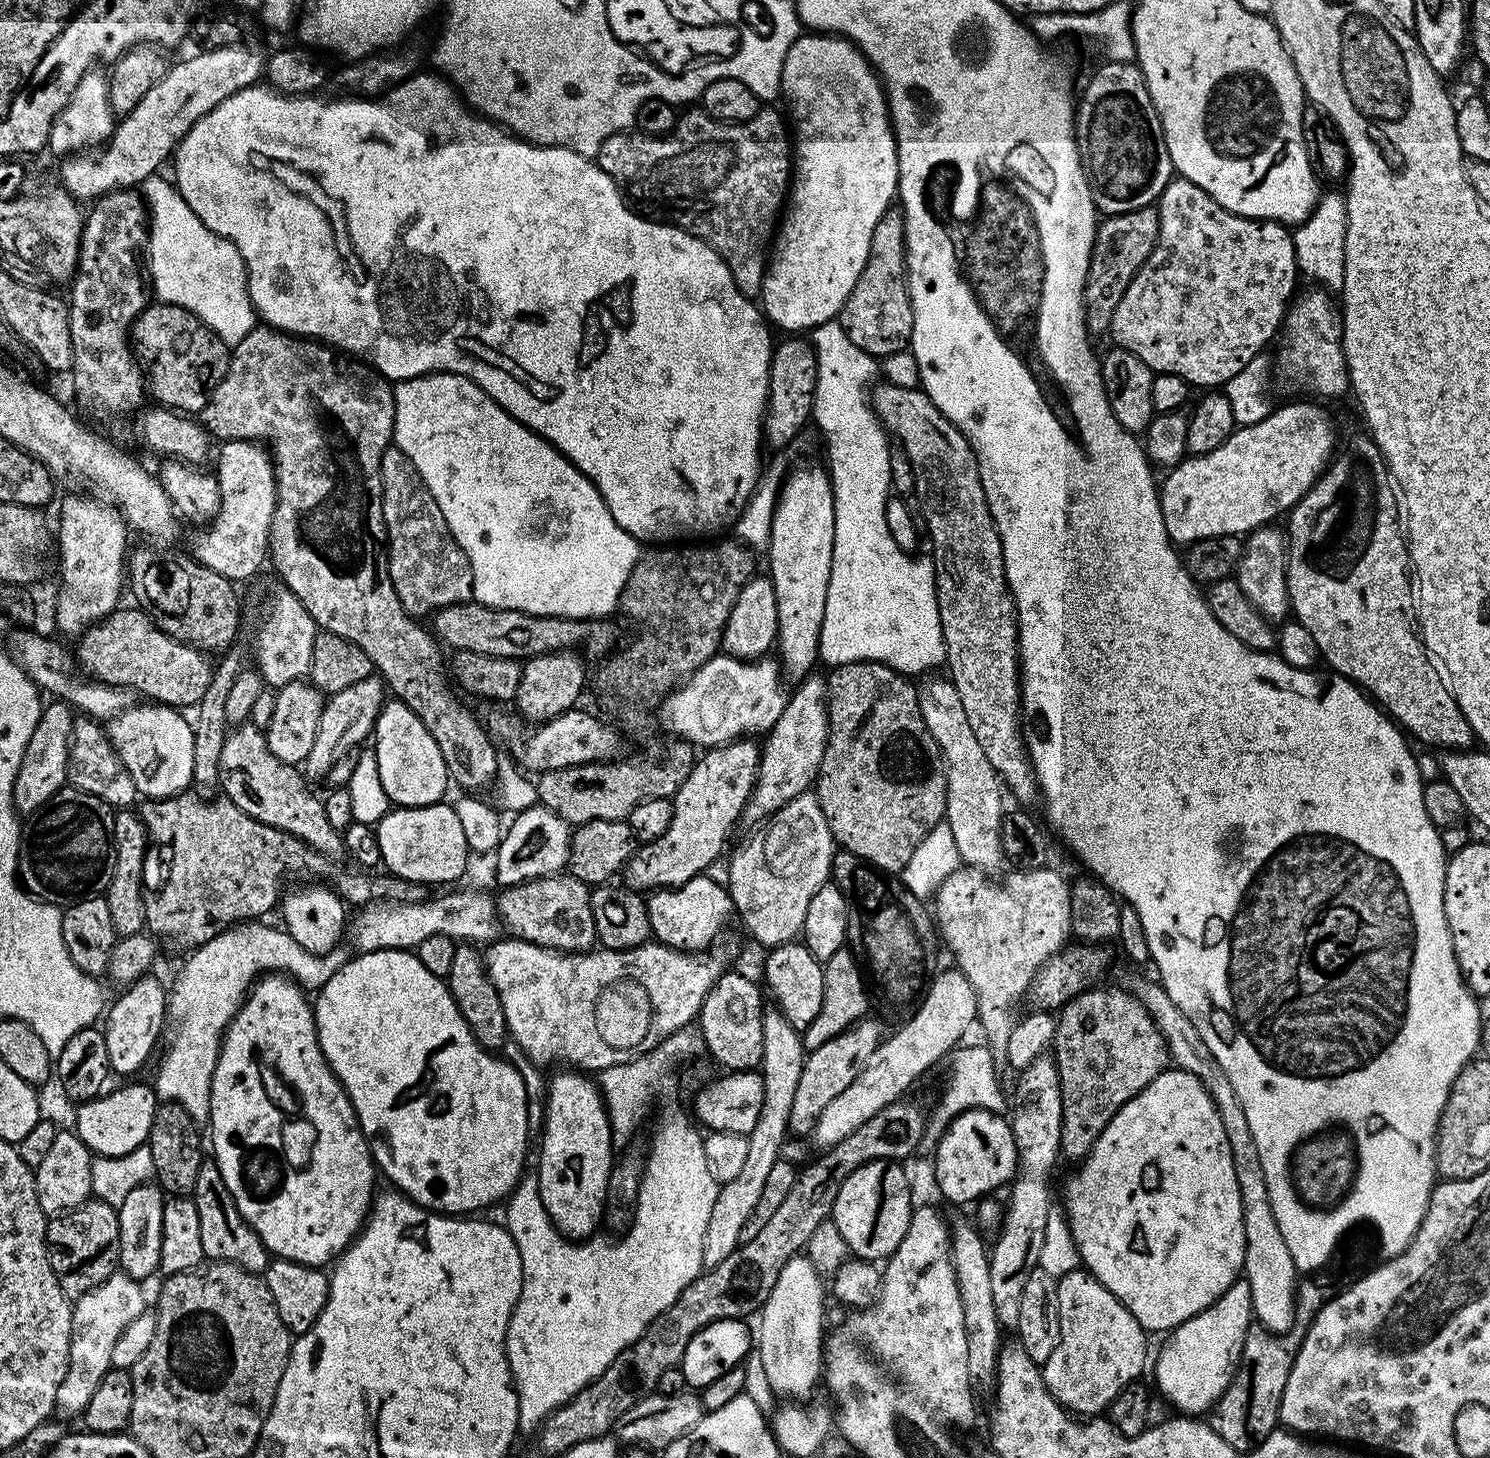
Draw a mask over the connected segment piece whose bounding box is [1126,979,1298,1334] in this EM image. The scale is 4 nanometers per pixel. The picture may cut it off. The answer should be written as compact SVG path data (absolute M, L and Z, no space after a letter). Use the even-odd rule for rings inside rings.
M1155 979L1152 980L1132 980L1126 984L1127 991L1144 1003L1146 1010L1151 1014L1153 1022L1164 1036L1164 1041L1168 1043L1171 1063L1194 1074L1206 1086L1210 1098L1214 1098L1214 1106L1218 1106L1222 1126L1226 1129L1226 1142L1230 1142L1234 1174L1238 1178L1238 1190L1242 1194L1242 1222L1246 1234L1242 1276L1250 1286L1255 1323L1262 1325L1267 1332L1289 1332L1296 1321L1298 1269L1294 1258L1290 1258L1286 1238L1282 1238L1282 1230L1278 1230L1278 1222L1274 1219L1274 1206L1270 1206L1266 1190L1266 1174L1262 1174L1262 1162L1258 1158L1258 1146L1254 1142L1254 1133L1250 1130L1246 1110L1242 1110L1242 1102L1238 1102L1238 1094L1234 1094L1234 1086L1230 1086L1226 1070L1218 1066L1214 1054L1210 1054L1206 1042L1202 1042L1190 1018L1186 1018L1186 1014L1182 1014L1182 1010L1174 1006L1170 994L1166 994L1164 985Z

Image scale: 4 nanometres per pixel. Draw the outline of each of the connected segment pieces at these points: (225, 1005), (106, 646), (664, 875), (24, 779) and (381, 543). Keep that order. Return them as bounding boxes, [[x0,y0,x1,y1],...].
[[153,920,350,1126],[74,607,214,710],[622,738,761,890],[14,702,74,818],[198,326,498,790]]

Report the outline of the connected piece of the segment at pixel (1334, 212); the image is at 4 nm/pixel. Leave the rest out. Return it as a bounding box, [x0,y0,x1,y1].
[1292,192,1348,290]

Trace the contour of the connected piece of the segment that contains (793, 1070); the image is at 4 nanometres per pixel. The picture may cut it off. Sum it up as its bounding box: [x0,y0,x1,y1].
[702,1006,806,1269]

